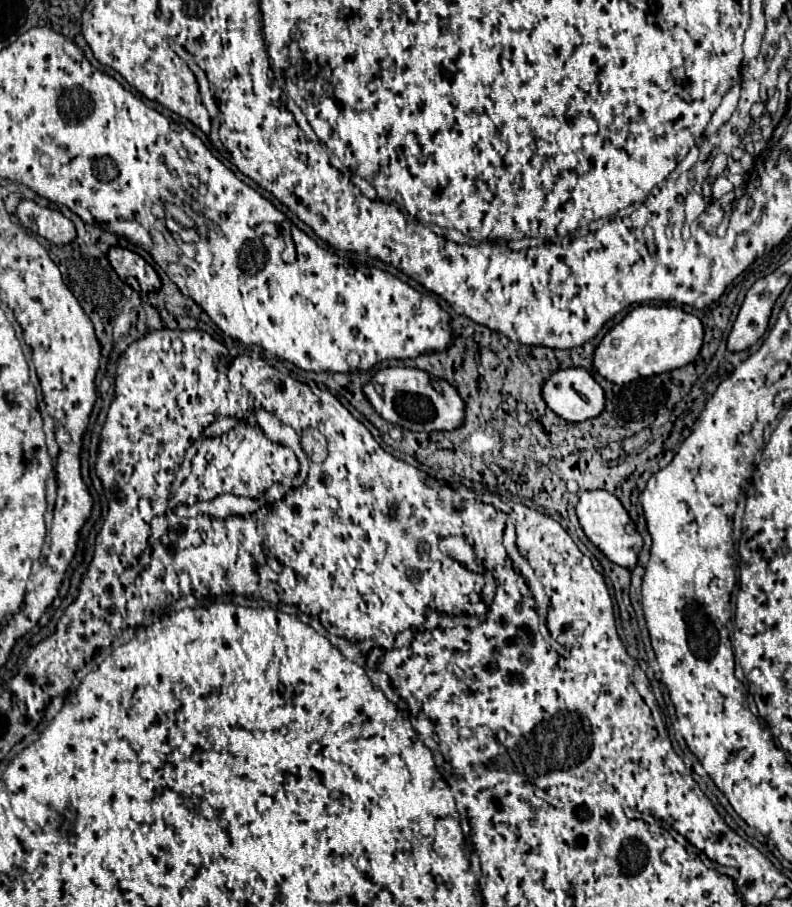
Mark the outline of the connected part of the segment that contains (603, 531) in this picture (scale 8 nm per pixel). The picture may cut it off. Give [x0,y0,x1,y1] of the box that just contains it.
[576,490,642,568]

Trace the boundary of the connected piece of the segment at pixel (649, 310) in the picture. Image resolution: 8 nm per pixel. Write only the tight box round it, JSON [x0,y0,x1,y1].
[594,306,704,384]

